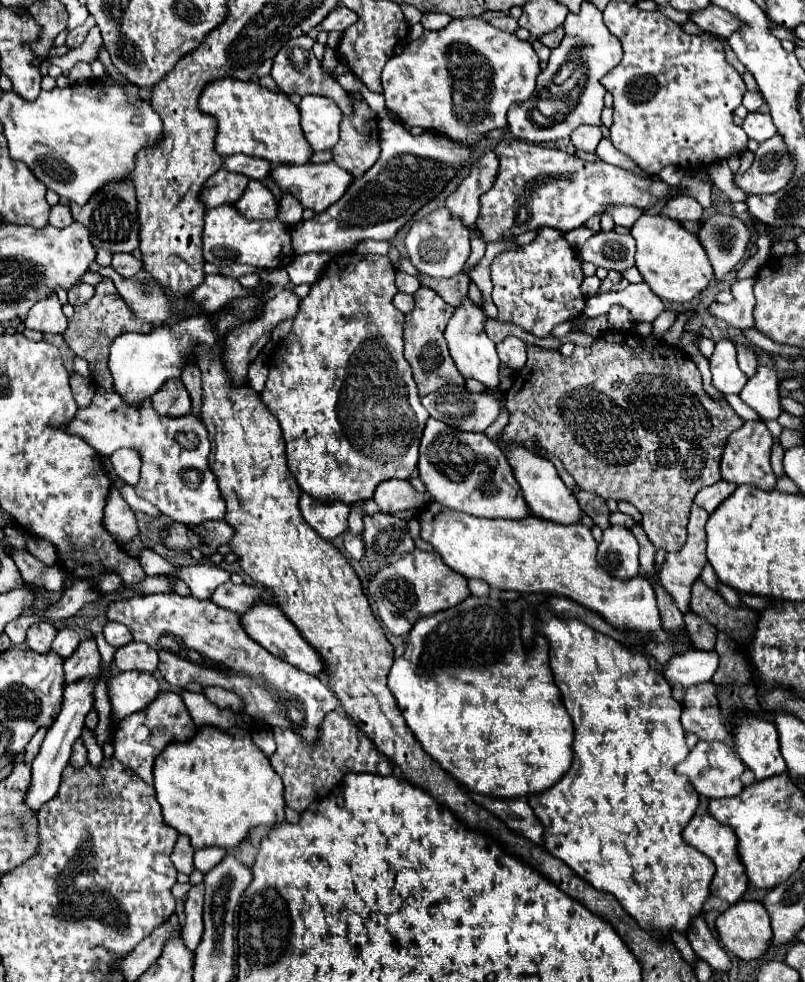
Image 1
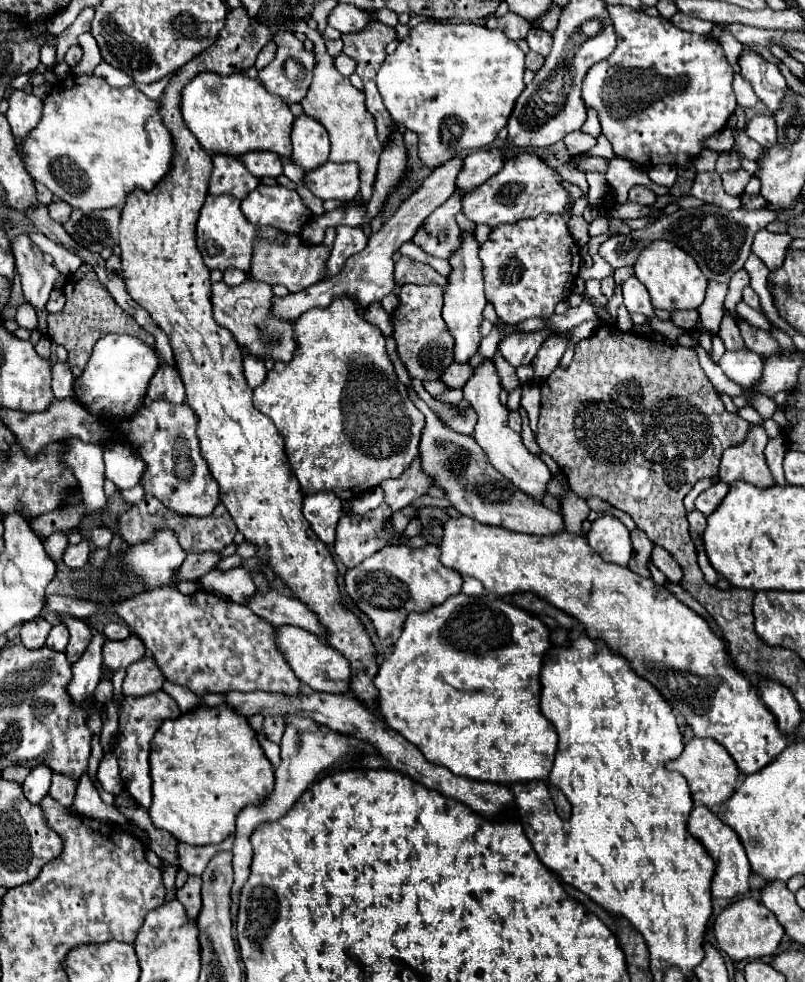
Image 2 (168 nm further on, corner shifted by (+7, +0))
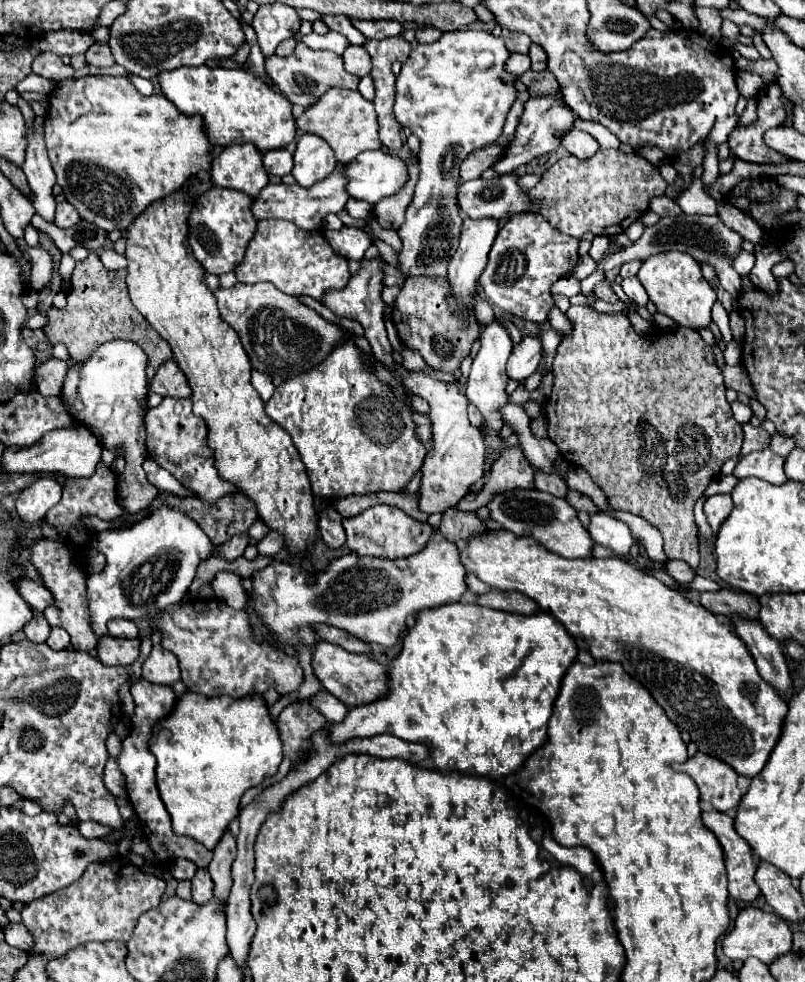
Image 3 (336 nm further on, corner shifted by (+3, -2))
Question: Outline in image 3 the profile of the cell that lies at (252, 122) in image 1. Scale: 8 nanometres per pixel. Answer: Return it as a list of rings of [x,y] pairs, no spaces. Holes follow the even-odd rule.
[[[206,65],[178,67],[160,75],[160,87],[180,113],[202,117],[204,131],[212,145],[228,147],[234,143],[252,143],[264,153],[270,149],[284,149],[296,137],[292,103],[250,71],[224,67],[210,69]]]

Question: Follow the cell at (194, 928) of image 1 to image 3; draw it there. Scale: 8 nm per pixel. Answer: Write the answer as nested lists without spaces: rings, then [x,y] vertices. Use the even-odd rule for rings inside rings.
[[[198,869],[198,873],[192,879],[192,901],[204,905],[210,899],[212,899],[212,879],[206,869]]]

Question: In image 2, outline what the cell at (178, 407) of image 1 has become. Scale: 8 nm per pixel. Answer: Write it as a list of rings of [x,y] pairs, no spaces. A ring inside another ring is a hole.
[[[162,363],[148,385],[150,399],[166,399],[170,403],[184,403],[184,383],[176,367]]]

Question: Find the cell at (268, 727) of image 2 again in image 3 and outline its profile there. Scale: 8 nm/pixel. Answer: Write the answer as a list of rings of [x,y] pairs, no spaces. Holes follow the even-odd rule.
[[[308,701],[293,702],[280,713],[276,727],[284,747],[297,751],[312,733],[328,725],[325,717],[309,705]]]

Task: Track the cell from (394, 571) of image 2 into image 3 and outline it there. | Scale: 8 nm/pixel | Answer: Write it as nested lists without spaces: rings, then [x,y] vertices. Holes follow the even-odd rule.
[[[430,539],[426,549],[402,559],[356,557],[348,553],[332,561],[328,571],[320,571],[314,587],[306,585],[306,575],[304,567],[280,561],[272,561],[266,569],[254,573],[254,597],[248,601],[246,611],[250,613],[254,633],[260,641],[276,645],[268,635],[268,631],[272,631],[280,643],[304,643],[312,647],[318,635],[310,631],[310,625],[328,623],[346,629],[366,643],[392,647],[406,629],[406,619],[410,615],[456,603],[466,591],[466,569],[460,563],[456,545],[448,539]]]

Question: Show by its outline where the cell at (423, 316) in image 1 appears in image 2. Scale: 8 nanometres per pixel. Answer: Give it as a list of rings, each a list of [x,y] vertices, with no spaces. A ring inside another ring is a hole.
[[[402,285],[398,293],[400,305],[392,313],[394,339],[398,345],[398,355],[404,361],[410,377],[438,379],[442,371],[454,361],[454,339],[440,315],[442,311],[442,289],[438,285]]]

